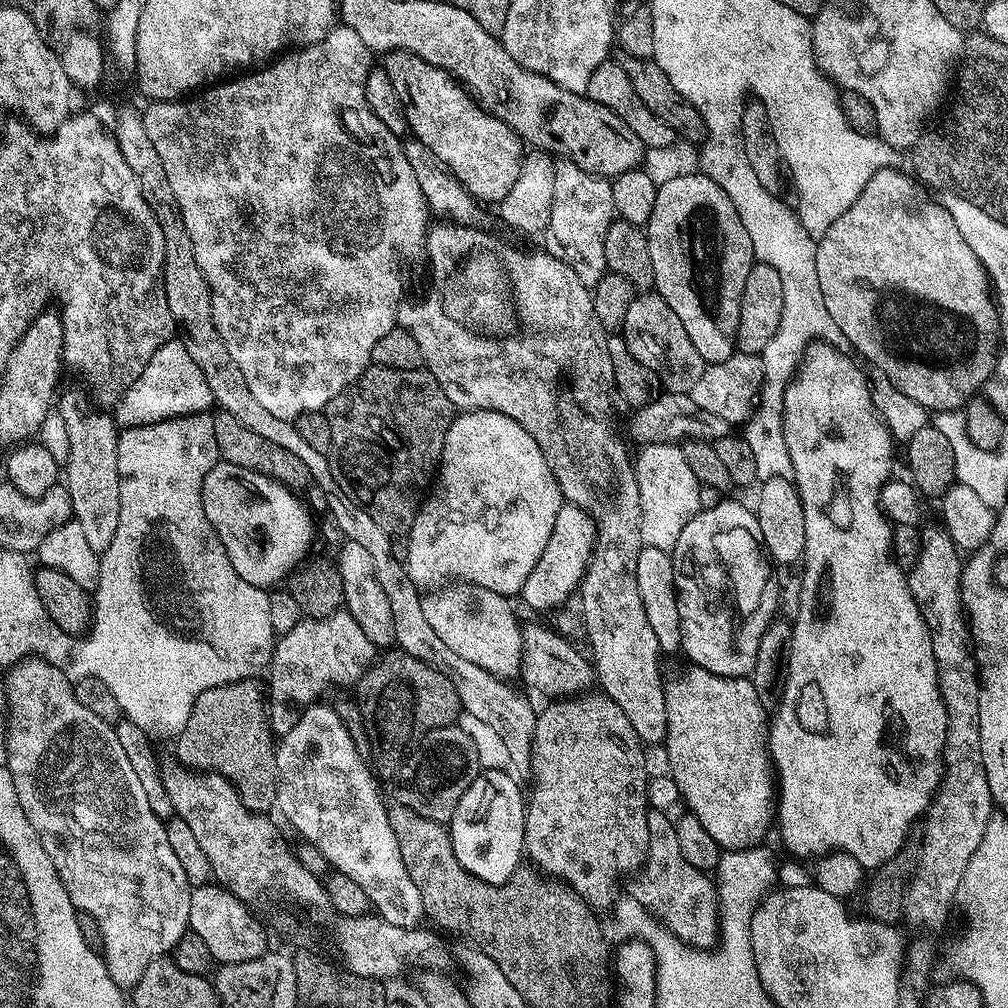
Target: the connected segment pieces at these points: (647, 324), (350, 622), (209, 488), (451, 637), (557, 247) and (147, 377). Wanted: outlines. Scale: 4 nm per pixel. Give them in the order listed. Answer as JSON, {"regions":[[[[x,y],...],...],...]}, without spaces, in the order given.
{"regions":[[[[656,291],[637,294],[632,299],[630,310],[626,310],[622,335],[630,354],[634,354],[642,366],[654,370],[664,392],[691,393],[694,382],[702,378],[706,367],[702,354],[694,350],[694,342],[690,342],[690,334],[686,334],[678,314],[666,306]]],[[[341,610],[323,620],[302,618],[284,636],[275,641],[272,663],[267,669],[266,696],[270,701],[270,723],[277,737],[283,738],[294,723],[292,704],[311,706],[321,699],[327,688],[351,689],[377,659],[376,645],[366,638],[362,626]]],[[[223,462],[215,464],[202,482],[202,506],[210,526],[226,546],[230,566],[256,588],[271,589],[276,586],[271,584],[295,573],[312,544],[313,513],[296,496],[299,495],[279,480]]],[[[432,592],[421,595],[422,615],[430,625],[430,630],[438,634],[448,649],[454,650],[458,658],[466,658],[466,662],[474,662],[474,666],[482,666],[484,670],[501,678],[514,678],[520,672],[520,658],[523,646],[522,624],[516,621],[512,613],[513,601],[509,597],[491,593],[492,624],[488,624],[488,616],[476,604],[464,604],[456,608],[456,604],[444,592]]],[[[561,159],[554,170],[554,206],[550,206],[550,222],[542,234],[543,247],[558,258],[589,290],[608,271],[606,262],[606,230],[616,216],[612,180],[582,170],[574,162]]],[[[173,338],[154,350],[154,358],[146,362],[142,374],[134,378],[134,382],[116,401],[114,419],[121,429],[137,428],[170,418],[207,412],[213,404],[210,385],[206,383],[202,370],[198,370],[194,358],[190,358],[183,340]]]]}

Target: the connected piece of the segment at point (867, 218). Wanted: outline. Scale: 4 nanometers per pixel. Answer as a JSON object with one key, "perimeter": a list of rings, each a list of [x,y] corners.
{"perimeter":[[[889,166],[880,168],[866,182],[862,194],[854,198],[854,206],[826,230],[824,236],[819,237],[816,246],[816,269],[818,270],[818,286],[822,290],[822,302],[830,314],[830,318],[836,324],[836,331],[842,337],[845,336],[874,367],[879,375],[897,388],[906,398],[914,398],[918,406],[927,408],[929,413],[955,412],[963,409],[973,396],[983,389],[984,383],[990,378],[990,374],[996,365],[998,349],[1002,344],[1000,338],[1000,309],[996,306],[994,289],[988,278],[988,271],[978,262],[978,254],[966,246],[966,238],[958,234],[958,226],[954,224],[954,218],[945,210],[939,199],[935,200],[933,193],[925,185],[916,179],[915,175],[907,171],[899,172],[899,167]]]}

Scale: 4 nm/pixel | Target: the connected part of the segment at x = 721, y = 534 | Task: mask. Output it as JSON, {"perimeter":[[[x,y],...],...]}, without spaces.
{"perimeter":[[[732,498],[721,499],[720,504],[714,507],[714,509],[699,511],[694,518],[690,518],[690,522],[686,522],[686,526],[682,526],[682,534],[678,534],[678,542],[673,546],[670,555],[672,557],[672,565],[674,566],[674,586],[676,587],[680,629],[682,630],[680,647],[683,655],[688,655],[687,659],[698,667],[710,670],[710,674],[747,677],[758,658],[758,642],[762,642],[762,634],[766,634],[769,624],[772,623],[777,615],[778,584],[777,581],[772,581],[773,565],[764,551],[763,544],[760,542],[760,531],[758,530],[755,511],[749,505],[747,508],[746,505],[739,504],[736,500],[728,499]]]}

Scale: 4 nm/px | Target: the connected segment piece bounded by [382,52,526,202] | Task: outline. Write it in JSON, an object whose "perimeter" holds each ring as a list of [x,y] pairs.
{"perimeter":[[[389,52],[382,66],[404,105],[411,135],[430,146],[432,153],[466,186],[477,201],[498,202],[510,194],[526,155],[526,145],[506,122],[494,118],[476,103],[471,92],[456,77],[430,66],[413,52]]]}

